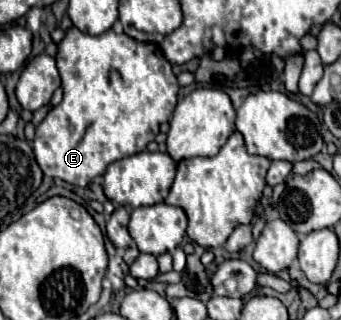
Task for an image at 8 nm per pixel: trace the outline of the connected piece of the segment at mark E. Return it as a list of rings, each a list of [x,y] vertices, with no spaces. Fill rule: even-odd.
[[[71,28],[59,42],[55,60],[63,80],[63,100],[37,126],[33,140],[35,160],[45,176],[61,178],[73,186],[85,186],[95,176],[101,176],[111,162],[143,152],[159,134],[159,126],[171,118],[171,112],[177,104],[179,86],[175,74],[171,72],[171,64],[165,60],[157,44],[135,42],[127,34],[115,34],[113,30],[101,36],[91,36]],[[111,70],[117,70],[121,76],[119,84],[115,86],[109,82]]]

